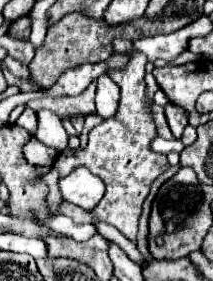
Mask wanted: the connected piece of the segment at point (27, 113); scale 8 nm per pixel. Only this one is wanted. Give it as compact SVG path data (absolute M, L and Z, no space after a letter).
M25 108L19 116L19 126L23 126L31 136L37 132L37 112L31 108Z

